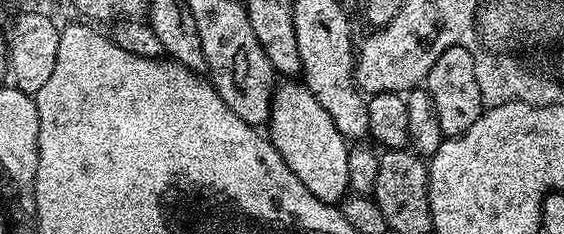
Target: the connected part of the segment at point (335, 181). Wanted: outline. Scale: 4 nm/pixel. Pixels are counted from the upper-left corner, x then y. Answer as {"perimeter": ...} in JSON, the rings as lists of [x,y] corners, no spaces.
{"perimeter":[[[288,78],[275,85],[272,93],[272,115],[266,125],[267,135],[278,150],[278,154],[294,170],[294,178],[327,204],[336,204],[349,195],[348,175],[346,174],[346,158],[349,141],[334,126],[330,114],[322,110],[318,98],[310,94],[310,90],[296,78]]]}

